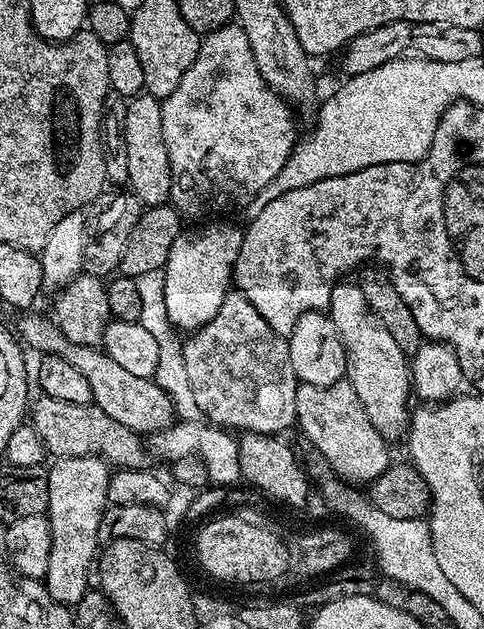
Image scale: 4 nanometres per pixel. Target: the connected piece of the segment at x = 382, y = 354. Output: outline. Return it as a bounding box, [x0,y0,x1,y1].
[330,282,412,442]

